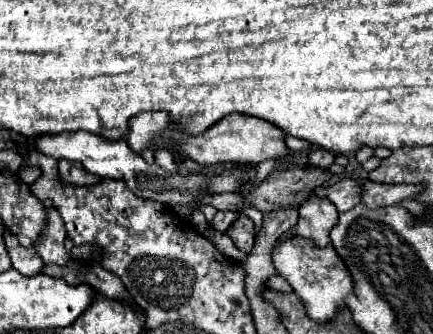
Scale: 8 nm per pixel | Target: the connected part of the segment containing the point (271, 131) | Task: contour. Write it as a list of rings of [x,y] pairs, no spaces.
[[[231,114],[229,118],[223,118],[223,122],[217,122],[217,126],[211,126],[199,136],[187,136],[183,132],[173,132],[171,142],[177,142],[177,150],[189,154],[199,164],[217,164],[217,162],[247,162],[247,164],[259,164],[263,160],[281,160],[289,154],[289,148],[285,144],[285,132],[281,132],[271,122],[259,120],[259,118],[245,118]]]

